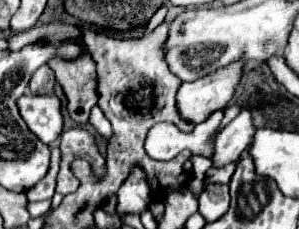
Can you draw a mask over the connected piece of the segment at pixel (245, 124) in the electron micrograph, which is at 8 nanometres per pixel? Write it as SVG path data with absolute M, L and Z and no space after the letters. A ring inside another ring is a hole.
M244 109L216 137L214 153L212 153L212 167L224 167L228 163L238 161L240 153L248 147L248 141L252 141L252 133L254 133L252 115Z

